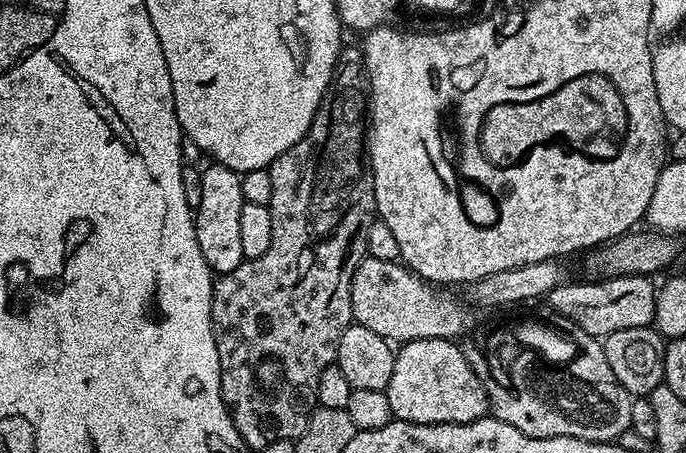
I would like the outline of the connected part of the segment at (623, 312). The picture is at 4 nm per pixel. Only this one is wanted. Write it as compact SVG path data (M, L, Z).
M647 275L609 276L594 280L576 280L573 284L562 282L554 286L546 297L546 303L564 320L573 324L573 329L597 338L614 334L614 330L646 328L654 318L654 302L657 285Z

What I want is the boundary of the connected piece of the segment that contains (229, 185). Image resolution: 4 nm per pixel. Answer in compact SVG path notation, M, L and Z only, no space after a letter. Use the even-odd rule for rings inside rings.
M212 162L202 171L202 202L194 210L198 246L202 246L202 258L206 258L213 273L229 272L243 264L245 259L241 245L241 211L244 195L240 185L241 173Z

